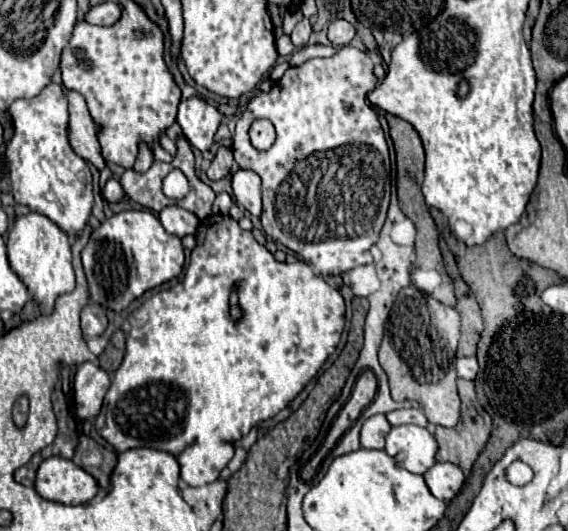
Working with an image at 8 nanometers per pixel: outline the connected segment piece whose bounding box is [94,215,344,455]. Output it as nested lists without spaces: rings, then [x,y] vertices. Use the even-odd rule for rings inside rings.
[[[210,215],[204,221],[200,221],[198,231],[196,231],[196,241],[198,241],[198,245],[190,253],[190,265],[184,273],[182,283],[178,283],[172,289],[158,291],[144,305],[140,305],[136,311],[132,311],[132,315],[128,319],[132,331],[130,331],[130,339],[126,341],[126,355],[124,355],[124,361],[112,379],[110,391],[106,393],[102,413],[98,415],[98,419],[94,423],[98,435],[102,439],[106,439],[116,451],[128,451],[134,447],[152,447],[152,449],[160,449],[160,451],[168,451],[172,455],[178,455],[184,447],[194,443],[198,433],[204,429],[212,429],[212,433],[218,439],[234,443],[242,435],[246,435],[256,423],[266,421],[266,419],[274,417],[278,411],[282,411],[304,389],[304,385],[320,371],[320,367],[334,353],[334,349],[340,341],[340,335],[344,329],[344,299],[334,287],[330,287],[320,275],[316,275],[306,261],[296,261],[292,265],[276,261],[276,257],[264,245],[260,245],[252,237],[252,233],[244,231],[238,225],[238,221],[232,219],[230,215]],[[234,289],[238,291],[238,303],[244,309],[244,317],[240,321],[230,319],[228,299],[230,299],[230,293]]]

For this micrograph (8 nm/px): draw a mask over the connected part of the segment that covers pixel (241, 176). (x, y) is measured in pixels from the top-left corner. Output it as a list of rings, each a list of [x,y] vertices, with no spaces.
[[[238,169],[232,173],[232,191],[238,205],[242,205],[250,215],[260,215],[260,177],[256,173],[248,169]]]

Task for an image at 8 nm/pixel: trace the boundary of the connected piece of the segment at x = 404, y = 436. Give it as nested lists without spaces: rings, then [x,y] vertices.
[[[398,425],[392,427],[386,435],[384,451],[390,457],[404,453],[404,461],[400,461],[400,467],[408,469],[410,473],[424,475],[436,463],[434,455],[438,451],[438,445],[428,429],[422,429],[418,425]]]

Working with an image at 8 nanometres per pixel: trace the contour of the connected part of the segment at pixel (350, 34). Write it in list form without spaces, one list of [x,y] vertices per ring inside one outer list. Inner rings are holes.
[[[336,19],[336,21],[332,21],[328,25],[328,39],[330,39],[330,43],[334,47],[350,45],[350,41],[354,39],[354,35],[356,35],[354,27],[348,21],[344,21],[344,19]]]

